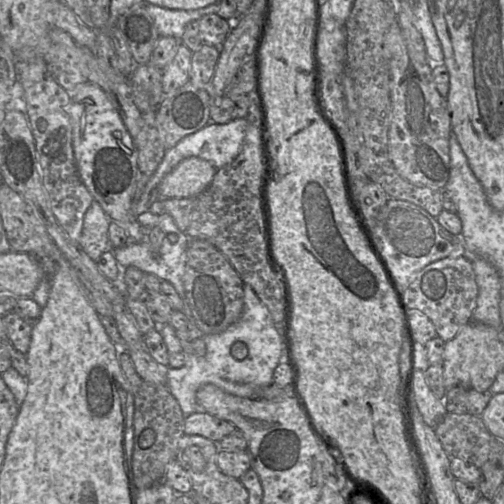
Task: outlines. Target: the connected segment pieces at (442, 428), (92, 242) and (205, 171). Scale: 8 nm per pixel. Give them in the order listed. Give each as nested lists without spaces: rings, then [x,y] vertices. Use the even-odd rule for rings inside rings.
[[[447,412],[445,416],[441,419],[441,421],[435,427],[435,434],[441,442],[443,449],[450,457],[460,458],[466,462],[473,464],[479,469],[487,460],[490,451],[491,437],[496,438],[487,430],[480,416],[452,412]]]
[[[93,201],[84,216],[79,245],[86,255],[95,262],[111,248],[108,238],[109,224],[110,218],[99,203]]]
[[[198,157],[186,158],[159,184],[159,199],[196,196],[209,186],[216,171],[217,169],[206,160]]]

